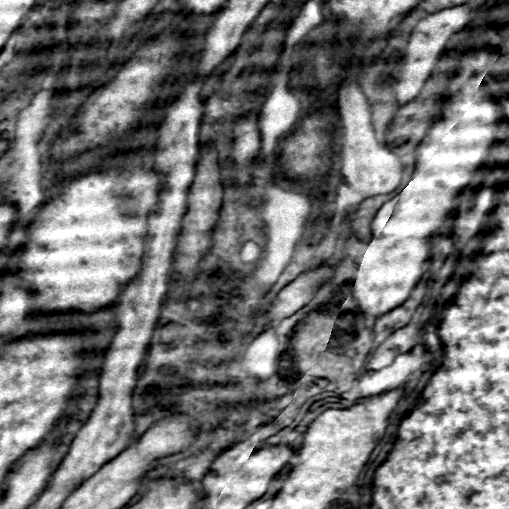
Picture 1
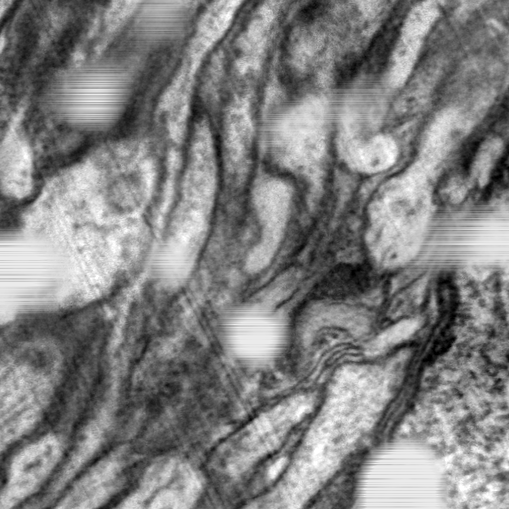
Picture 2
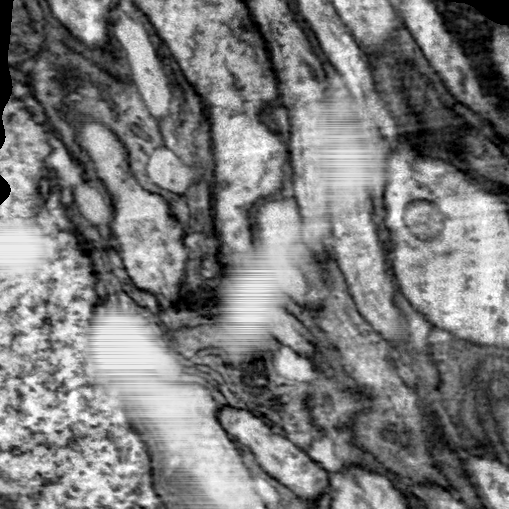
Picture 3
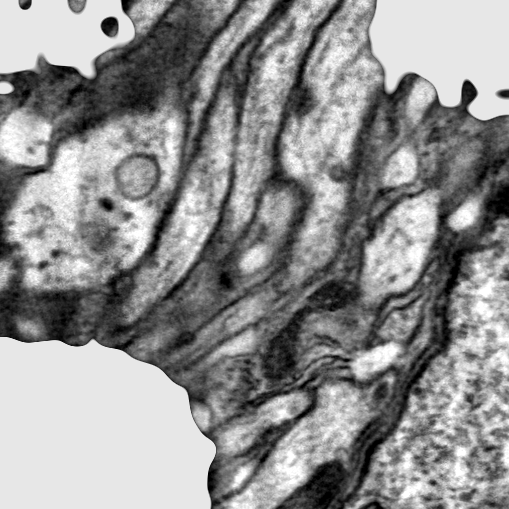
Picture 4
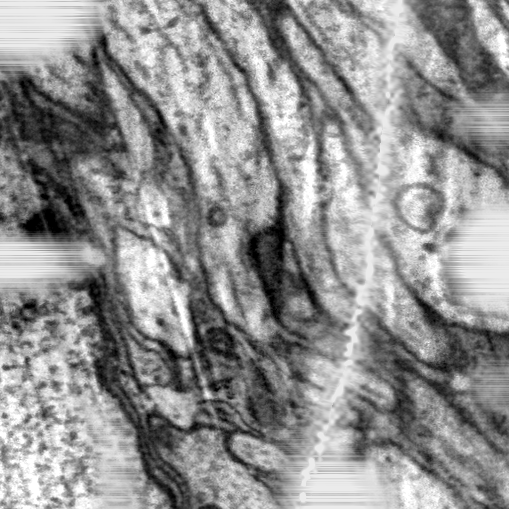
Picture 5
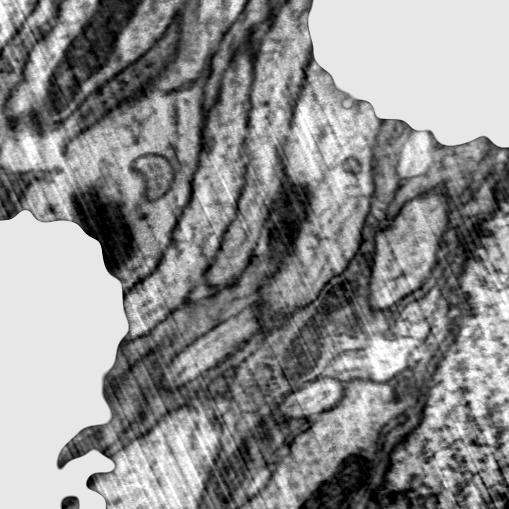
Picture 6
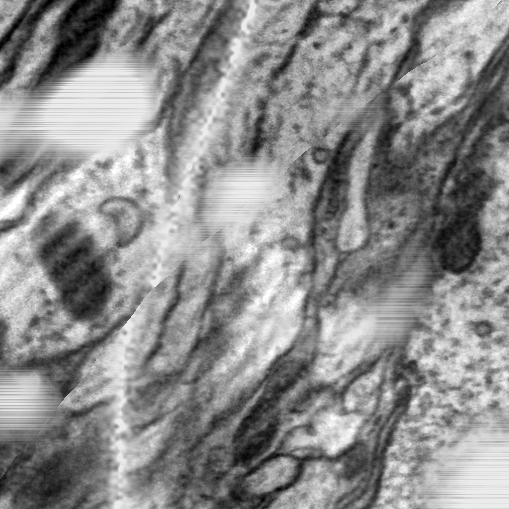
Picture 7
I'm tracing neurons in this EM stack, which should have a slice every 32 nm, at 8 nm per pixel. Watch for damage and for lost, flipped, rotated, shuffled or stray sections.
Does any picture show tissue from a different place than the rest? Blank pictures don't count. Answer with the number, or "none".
none

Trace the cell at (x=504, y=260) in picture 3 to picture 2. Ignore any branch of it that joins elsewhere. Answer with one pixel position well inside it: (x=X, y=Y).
(x=72, y=249)

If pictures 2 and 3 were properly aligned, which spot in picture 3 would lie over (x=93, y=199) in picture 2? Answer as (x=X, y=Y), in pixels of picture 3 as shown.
(x=455, y=226)

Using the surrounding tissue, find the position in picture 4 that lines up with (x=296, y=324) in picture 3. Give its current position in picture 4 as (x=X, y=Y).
(x=245, y=300)

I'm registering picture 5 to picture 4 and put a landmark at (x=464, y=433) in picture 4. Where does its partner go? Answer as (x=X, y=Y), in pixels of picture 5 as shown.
(x=78, y=471)

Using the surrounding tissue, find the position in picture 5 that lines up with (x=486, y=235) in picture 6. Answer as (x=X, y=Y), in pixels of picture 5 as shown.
(x=81, y=285)

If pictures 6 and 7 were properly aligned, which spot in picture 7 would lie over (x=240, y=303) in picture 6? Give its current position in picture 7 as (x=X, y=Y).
(x=188, y=388)

